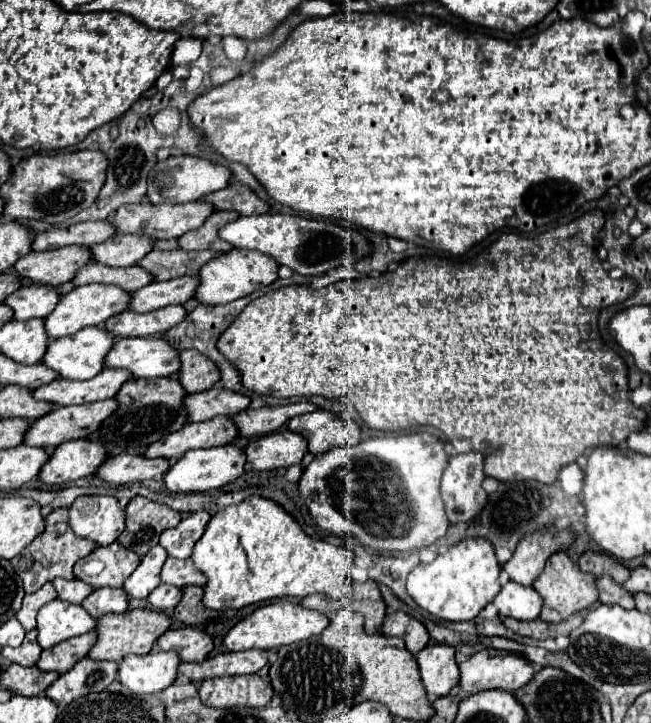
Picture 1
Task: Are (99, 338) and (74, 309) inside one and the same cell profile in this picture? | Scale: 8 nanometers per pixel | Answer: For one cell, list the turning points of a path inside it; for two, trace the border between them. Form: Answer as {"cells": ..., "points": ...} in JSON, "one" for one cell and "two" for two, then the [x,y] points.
{"cells":"two","points":[[51,340],[76,334],[78,331],[84,329],[84,327],[104,327]]}

